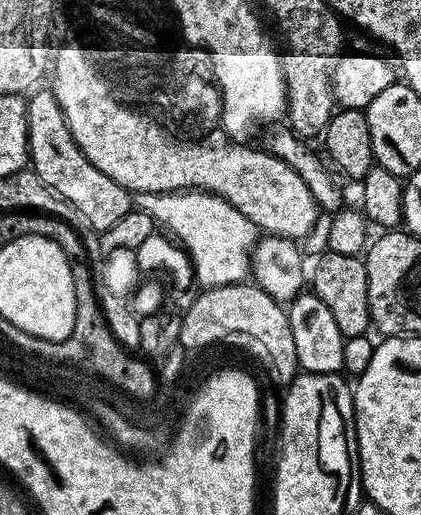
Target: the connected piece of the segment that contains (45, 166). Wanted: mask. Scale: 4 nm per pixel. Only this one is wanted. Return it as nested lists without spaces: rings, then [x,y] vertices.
[[[35,89],[29,95],[26,104],[28,144],[30,145],[29,165],[38,173],[40,180],[44,180],[44,184],[48,184],[48,188],[52,188],[64,200],[68,200],[68,204],[72,204],[72,208],[79,210],[92,223],[94,230],[101,232],[112,228],[112,224],[116,224],[116,220],[120,220],[120,216],[124,216],[131,210],[131,191],[116,184],[116,180],[104,176],[104,172],[100,172],[100,168],[96,168],[96,164],[92,164],[88,160],[88,156],[84,156],[84,152],[80,152],[76,140],[72,140],[72,132],[64,120],[64,112],[60,112],[60,104],[56,100],[53,89],[42,89]]]

